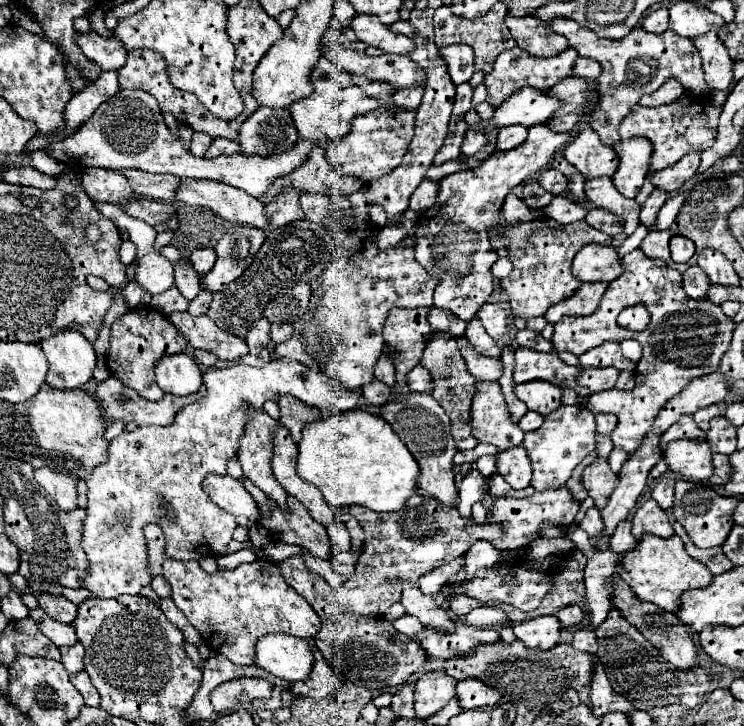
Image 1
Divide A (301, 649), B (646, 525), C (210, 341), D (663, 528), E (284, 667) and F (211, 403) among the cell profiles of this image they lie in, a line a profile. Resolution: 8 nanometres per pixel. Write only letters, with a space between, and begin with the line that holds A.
A E
B D
C
F

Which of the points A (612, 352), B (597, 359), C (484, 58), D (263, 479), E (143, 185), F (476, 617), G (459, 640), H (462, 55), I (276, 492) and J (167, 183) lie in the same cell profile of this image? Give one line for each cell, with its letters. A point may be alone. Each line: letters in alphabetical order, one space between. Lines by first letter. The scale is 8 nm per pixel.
A B
C
D I
E J
F
G
H

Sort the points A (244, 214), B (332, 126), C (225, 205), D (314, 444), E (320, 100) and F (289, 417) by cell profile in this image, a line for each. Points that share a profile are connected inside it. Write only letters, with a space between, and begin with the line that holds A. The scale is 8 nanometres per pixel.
A C
B E
D
F

